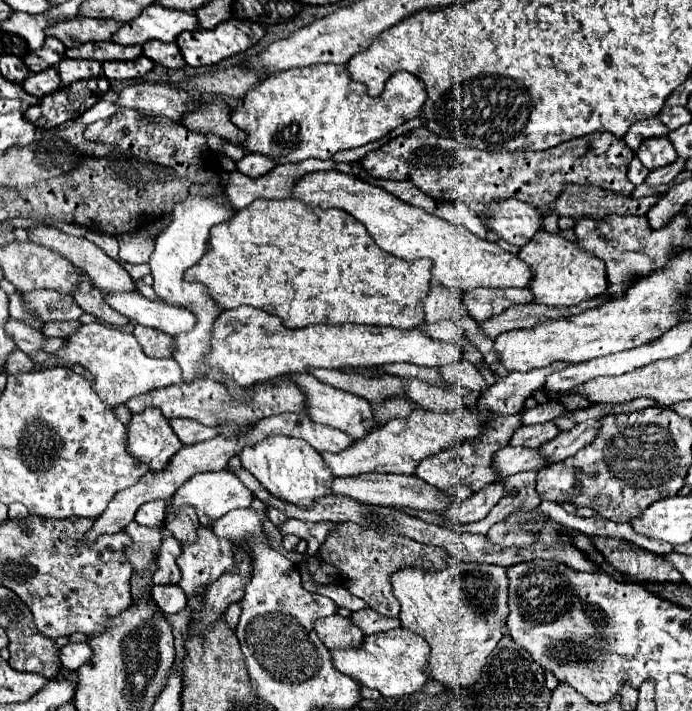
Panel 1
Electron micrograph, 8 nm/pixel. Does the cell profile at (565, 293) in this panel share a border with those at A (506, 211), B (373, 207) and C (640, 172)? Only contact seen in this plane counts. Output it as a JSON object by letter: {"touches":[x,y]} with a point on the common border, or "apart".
{"A":{"touches":[532,238]},"B":{"touches":[528,265]},"C":"apart"}

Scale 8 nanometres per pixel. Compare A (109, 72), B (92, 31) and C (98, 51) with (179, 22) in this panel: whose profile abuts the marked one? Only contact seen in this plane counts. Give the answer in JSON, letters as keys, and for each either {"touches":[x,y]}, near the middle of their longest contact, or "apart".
{"A":"apart","B":{"touches":[115,31]},"C":{"touches":[125,45]}}

